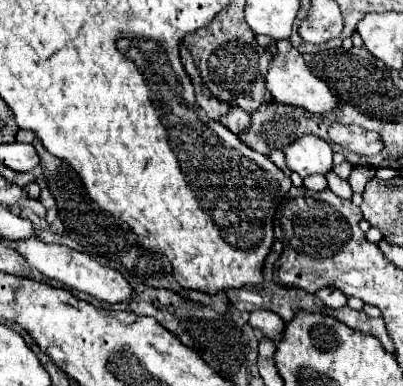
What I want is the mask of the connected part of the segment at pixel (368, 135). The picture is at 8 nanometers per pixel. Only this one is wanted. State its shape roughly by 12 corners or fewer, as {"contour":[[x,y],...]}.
{"contour":[[334,124],[332,142],[356,154],[372,156],[382,150],[376,132]]}

